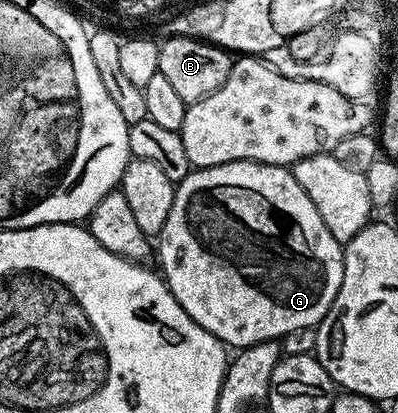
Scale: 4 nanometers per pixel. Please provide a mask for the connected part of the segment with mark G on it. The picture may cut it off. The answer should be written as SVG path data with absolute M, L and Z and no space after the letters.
M226 162L220 166L192 169L191 173L186 174L176 185L169 220L165 220L165 228L157 236L157 254L158 250L160 266L158 269L161 271L163 281L173 292L177 304L181 304L181 308L189 312L194 322L201 324L201 328L205 328L213 336L217 336L228 348L242 348L258 342L283 340L286 334L295 334L298 330L310 331L318 327L329 312L343 279L343 246L335 239L333 232L325 228L325 220L321 220L321 212L313 208L313 200L305 196L305 188L297 184L294 173L288 167L270 166L264 162Z

